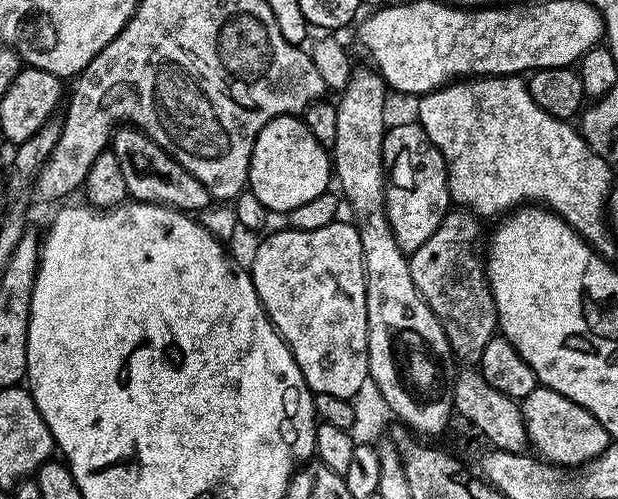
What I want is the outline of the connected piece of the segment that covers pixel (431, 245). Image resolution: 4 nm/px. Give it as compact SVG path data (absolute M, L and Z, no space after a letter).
M452 210L447 216L442 218L438 230L418 246L408 256L408 265L410 266L410 278L414 278L414 286L418 294L434 310L434 314L442 322L446 330L449 349L454 353L457 352L464 360L479 362L482 358L482 350L486 350L486 342L490 342L492 337L497 335L498 325L496 323L496 307L492 291L488 285L488 273L486 271L485 261L482 259L482 244L486 232L480 229L481 221L473 213L467 210Z

